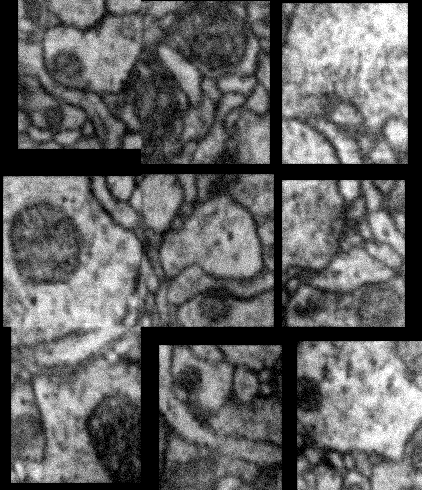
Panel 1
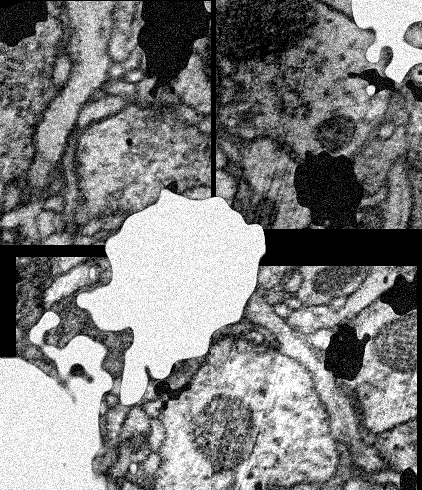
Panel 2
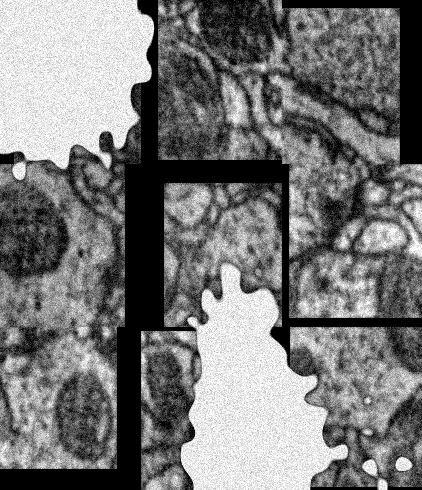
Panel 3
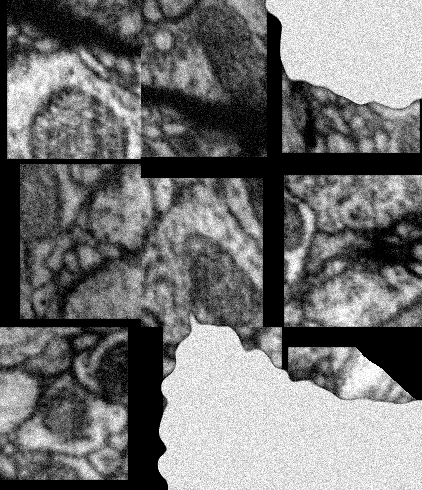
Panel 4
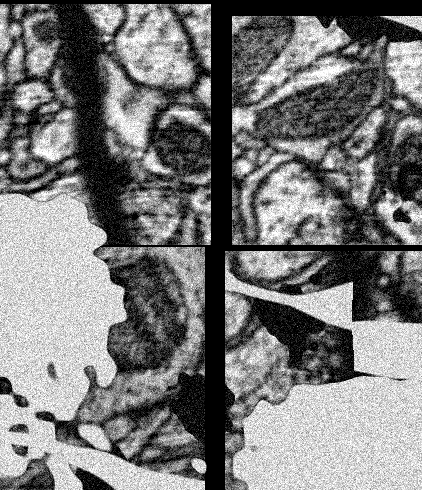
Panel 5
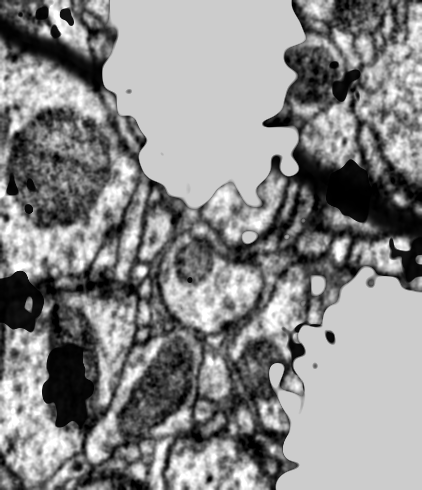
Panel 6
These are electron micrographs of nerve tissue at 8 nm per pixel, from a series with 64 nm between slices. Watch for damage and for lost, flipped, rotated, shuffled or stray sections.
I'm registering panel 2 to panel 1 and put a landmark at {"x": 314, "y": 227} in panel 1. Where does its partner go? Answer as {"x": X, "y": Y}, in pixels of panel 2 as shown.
{"x": 160, "y": 131}

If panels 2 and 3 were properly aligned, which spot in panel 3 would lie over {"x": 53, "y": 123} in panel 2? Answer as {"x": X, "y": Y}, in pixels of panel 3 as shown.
{"x": 331, "y": 113}

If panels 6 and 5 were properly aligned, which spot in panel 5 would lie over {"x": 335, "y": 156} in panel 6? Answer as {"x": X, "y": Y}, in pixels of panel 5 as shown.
{"x": 158, "y": 213}

